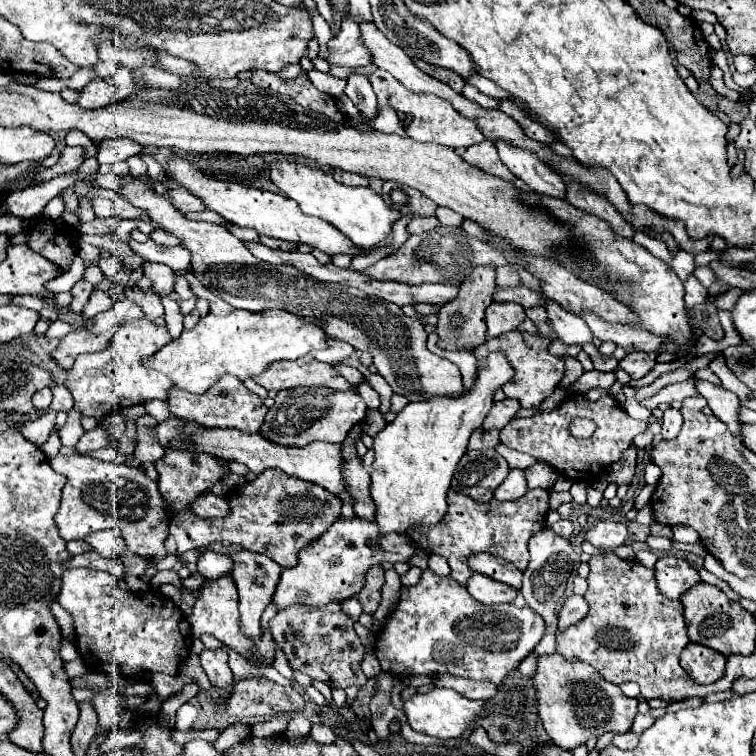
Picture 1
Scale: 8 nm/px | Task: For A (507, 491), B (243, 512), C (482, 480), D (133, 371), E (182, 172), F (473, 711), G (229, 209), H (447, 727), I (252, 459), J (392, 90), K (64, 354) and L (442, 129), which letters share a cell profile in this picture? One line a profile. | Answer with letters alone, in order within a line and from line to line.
A
B
C
D
E G
F H
I
J L
K

